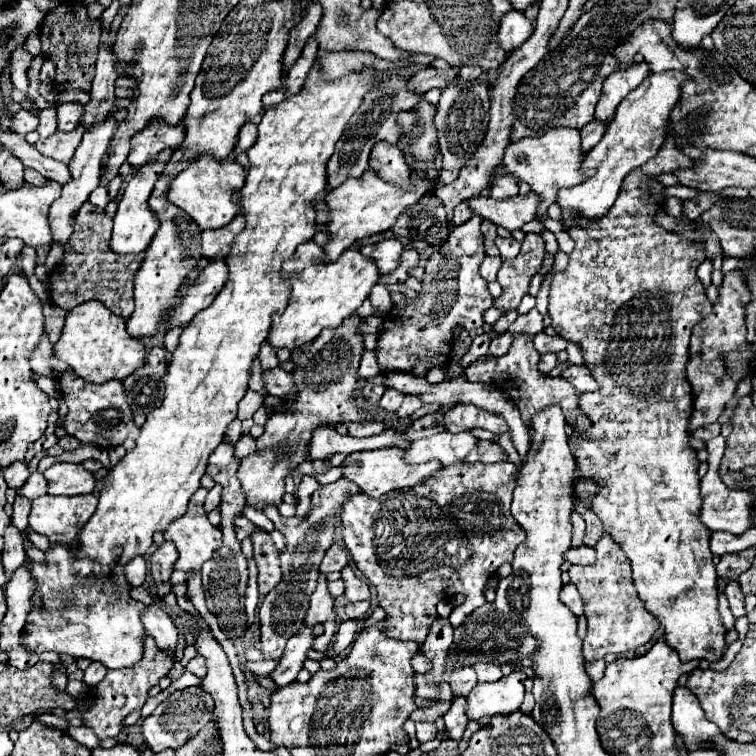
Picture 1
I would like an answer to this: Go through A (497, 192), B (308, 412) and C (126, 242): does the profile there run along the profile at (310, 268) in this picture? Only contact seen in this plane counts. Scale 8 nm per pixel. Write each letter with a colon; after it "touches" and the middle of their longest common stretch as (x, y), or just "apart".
A: apart
B: touches (321, 333)
C: apart

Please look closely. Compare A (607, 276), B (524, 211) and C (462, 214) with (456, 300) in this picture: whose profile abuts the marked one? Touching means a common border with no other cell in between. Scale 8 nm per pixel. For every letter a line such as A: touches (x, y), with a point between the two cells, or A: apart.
A: apart
B: touches (478, 216)
C: touches (464, 223)

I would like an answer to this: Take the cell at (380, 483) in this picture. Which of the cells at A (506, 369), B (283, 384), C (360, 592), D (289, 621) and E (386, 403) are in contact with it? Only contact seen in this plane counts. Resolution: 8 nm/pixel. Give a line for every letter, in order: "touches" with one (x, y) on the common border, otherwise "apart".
A: apart
B: apart
C: apart
D: touches (352, 482)
E: apart

